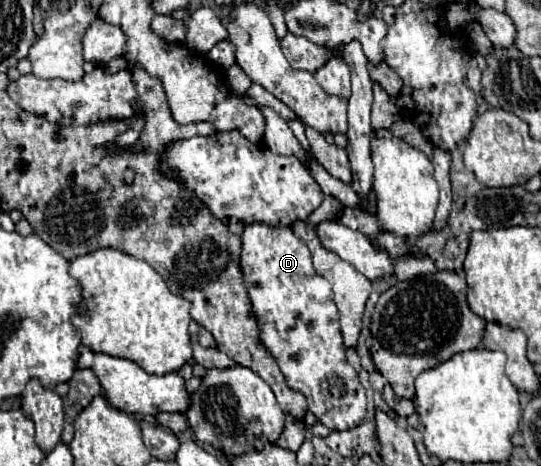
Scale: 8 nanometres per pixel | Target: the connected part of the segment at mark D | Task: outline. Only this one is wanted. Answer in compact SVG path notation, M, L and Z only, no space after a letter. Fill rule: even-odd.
M254 223L242 233L240 269L250 295L250 315L258 321L260 343L276 359L286 385L306 397L308 409L322 425L336 431L360 425L366 417L366 389L346 361L332 289L314 271L308 247L290 227Z

